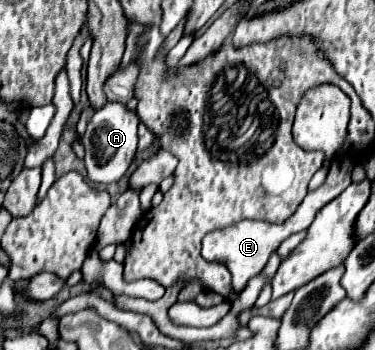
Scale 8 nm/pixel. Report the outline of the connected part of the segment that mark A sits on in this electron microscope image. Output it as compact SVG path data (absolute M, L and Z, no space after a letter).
M107 101L101 109L97 109L87 125L87 131L81 139L85 147L85 167L87 177L97 183L113 183L119 181L121 175L131 165L137 151L137 125L139 115L135 109L127 109L125 103Z

